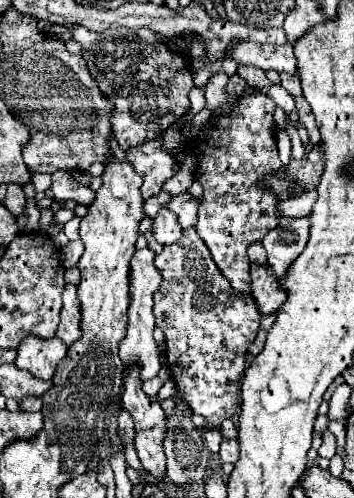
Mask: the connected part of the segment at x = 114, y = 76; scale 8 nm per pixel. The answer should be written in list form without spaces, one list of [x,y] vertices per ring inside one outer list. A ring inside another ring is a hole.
[[[65,24],[73,38],[83,46],[81,54],[103,94],[113,98],[115,114],[111,124],[121,150],[135,148],[145,140],[155,140],[165,132],[189,106],[189,92],[193,88],[189,64],[163,44],[149,46],[131,30],[111,28],[105,32],[91,32],[81,24]]]

